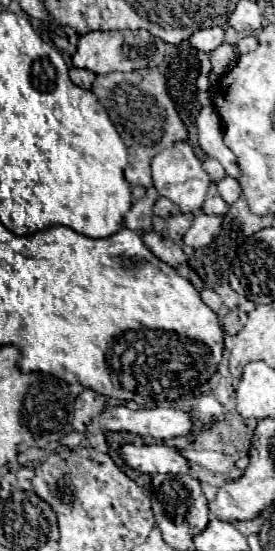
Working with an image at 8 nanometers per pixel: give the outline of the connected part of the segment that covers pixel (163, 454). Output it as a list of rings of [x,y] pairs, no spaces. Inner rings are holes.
[[[125,444],[117,450],[119,458],[133,470],[143,474],[179,474],[189,472],[187,460],[175,450],[165,444],[143,444],[133,446]]]

